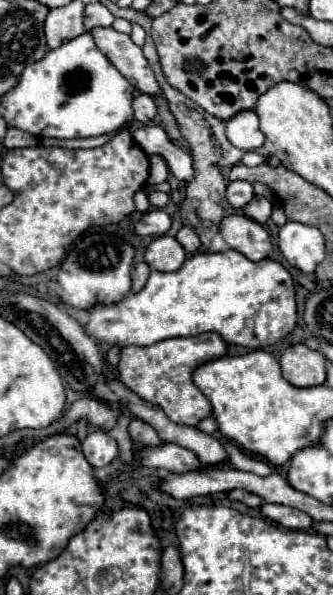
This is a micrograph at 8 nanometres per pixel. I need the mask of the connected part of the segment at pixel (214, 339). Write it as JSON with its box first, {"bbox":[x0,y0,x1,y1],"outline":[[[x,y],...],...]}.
{"bbox":[119,333,225,425],"outline":[[[201,333],[197,337],[163,339],[151,347],[123,347],[119,359],[121,381],[141,399],[159,405],[165,415],[179,425],[197,425],[211,415],[211,403],[193,385],[191,373],[197,365],[225,355],[225,343],[217,333]]]}

